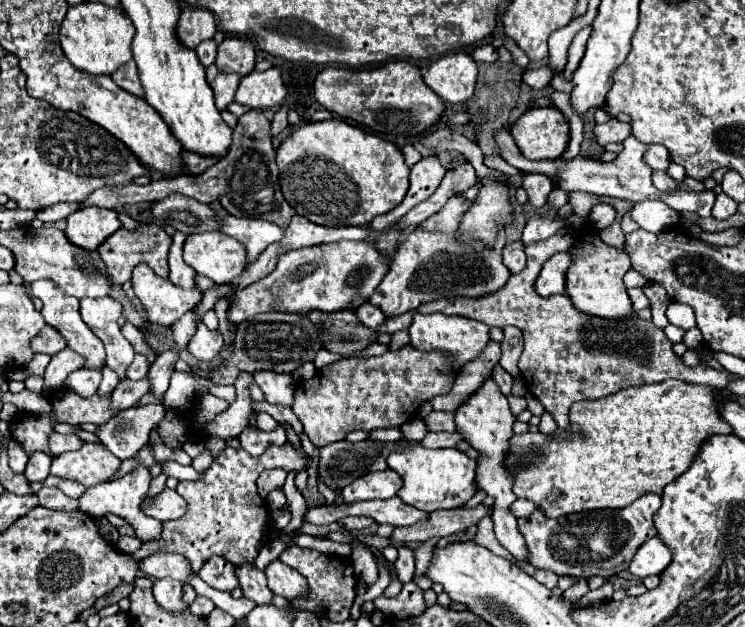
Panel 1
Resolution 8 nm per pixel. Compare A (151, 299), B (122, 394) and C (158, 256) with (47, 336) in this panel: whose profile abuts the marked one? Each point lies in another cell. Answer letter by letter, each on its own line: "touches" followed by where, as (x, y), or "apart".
A: apart
B: apart
C: apart

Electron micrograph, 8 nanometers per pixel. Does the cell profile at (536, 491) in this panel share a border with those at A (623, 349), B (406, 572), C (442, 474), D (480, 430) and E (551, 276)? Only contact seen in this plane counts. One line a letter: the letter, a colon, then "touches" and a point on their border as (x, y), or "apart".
A: touches (636, 385)
B: apart
C: apart
D: touches (508, 470)
E: apart

